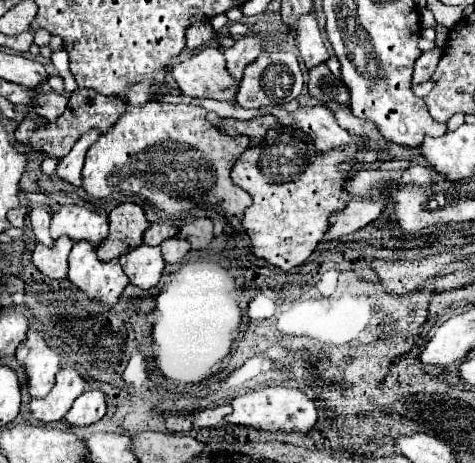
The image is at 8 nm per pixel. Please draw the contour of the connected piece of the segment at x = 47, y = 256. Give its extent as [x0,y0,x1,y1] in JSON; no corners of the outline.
[31,238,73,280]

